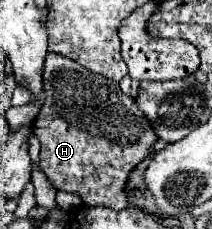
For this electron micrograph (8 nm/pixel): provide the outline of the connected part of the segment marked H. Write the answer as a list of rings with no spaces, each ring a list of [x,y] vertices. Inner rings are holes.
[[[48,53],[46,57],[44,93],[46,103],[42,105],[34,121],[34,133],[42,145],[38,165],[46,173],[48,181],[54,185],[56,191],[78,195],[84,207],[102,205],[110,209],[124,209],[124,183],[128,179],[128,173],[148,155],[150,145],[156,141],[156,137],[152,137],[152,127],[148,125],[148,119],[144,117],[144,113],[140,113],[140,109],[136,109],[136,101],[132,97],[126,97],[114,81],[98,77],[96,73],[58,53]]]

